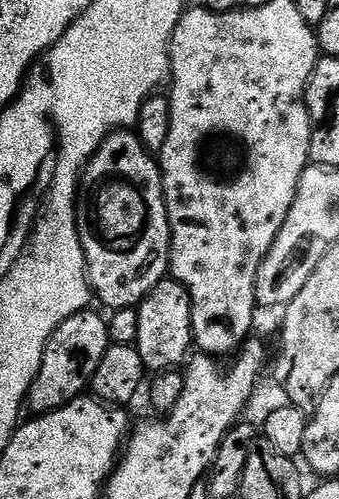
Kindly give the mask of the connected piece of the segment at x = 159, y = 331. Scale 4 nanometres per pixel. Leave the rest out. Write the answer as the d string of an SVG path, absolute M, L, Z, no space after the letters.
M176 279L160 281L136 306L139 335L136 347L146 370L173 371L186 364L189 348L194 348L191 299L185 286Z

